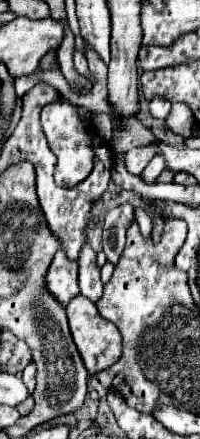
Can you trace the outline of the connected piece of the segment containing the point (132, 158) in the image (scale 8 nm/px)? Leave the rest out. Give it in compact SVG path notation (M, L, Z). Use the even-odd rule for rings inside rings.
M136 147L136 149L130 149L124 157L124 163L126 163L126 171L130 175L140 175L144 171L144 167L148 165L148 161L156 155L156 147Z

